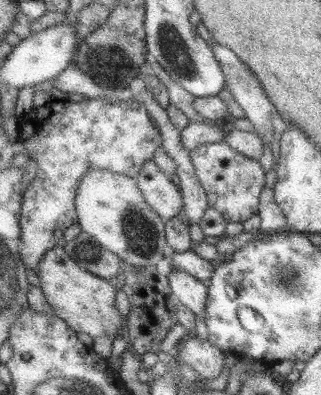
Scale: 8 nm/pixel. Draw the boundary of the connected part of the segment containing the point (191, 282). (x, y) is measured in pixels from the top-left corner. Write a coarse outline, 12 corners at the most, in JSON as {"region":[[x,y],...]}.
{"region":[[182,271],[166,274],[177,302],[204,320],[207,284]]}

